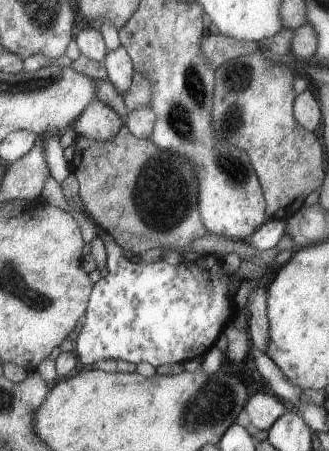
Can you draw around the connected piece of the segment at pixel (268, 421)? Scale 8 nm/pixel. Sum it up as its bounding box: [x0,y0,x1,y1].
[245,392,290,430]

